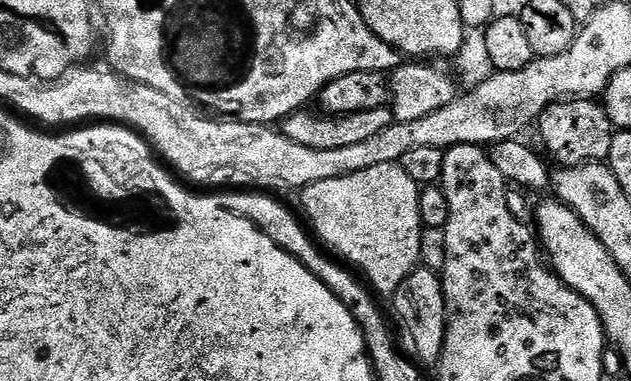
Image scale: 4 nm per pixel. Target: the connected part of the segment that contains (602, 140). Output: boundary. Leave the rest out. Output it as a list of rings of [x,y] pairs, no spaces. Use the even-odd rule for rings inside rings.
[[[563,98],[545,108],[536,121],[538,136],[542,139],[542,144],[546,147],[545,155],[551,161],[555,160],[555,165],[576,168],[579,164],[596,164],[609,161],[612,150],[612,138],[615,134],[615,126],[608,118],[605,107],[594,98]]]

